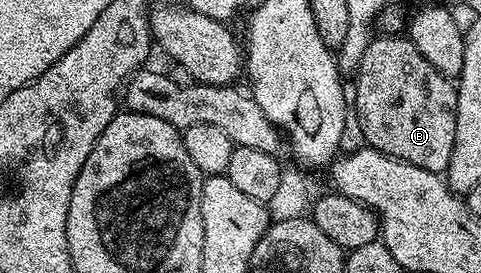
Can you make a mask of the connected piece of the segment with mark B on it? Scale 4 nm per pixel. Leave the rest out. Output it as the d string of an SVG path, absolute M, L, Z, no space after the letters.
M403 34L376 35L361 57L361 66L353 81L357 88L353 113L364 131L366 147L391 156L394 160L421 166L421 170L446 173L449 158L453 158L453 142L457 134L455 111L459 94L456 85L445 74L441 74L433 62L428 62L422 56L421 50L417 50L410 38Z

